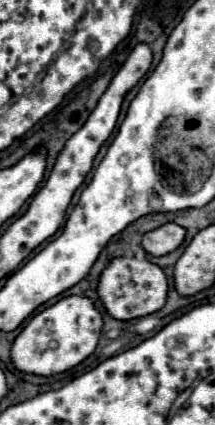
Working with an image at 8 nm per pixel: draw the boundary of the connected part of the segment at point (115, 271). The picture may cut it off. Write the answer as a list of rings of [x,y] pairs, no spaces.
[[[117,257],[103,269],[99,285],[97,285],[97,295],[103,309],[117,321],[147,317],[151,313],[157,313],[165,305],[167,277],[159,265],[149,263],[147,259]]]

